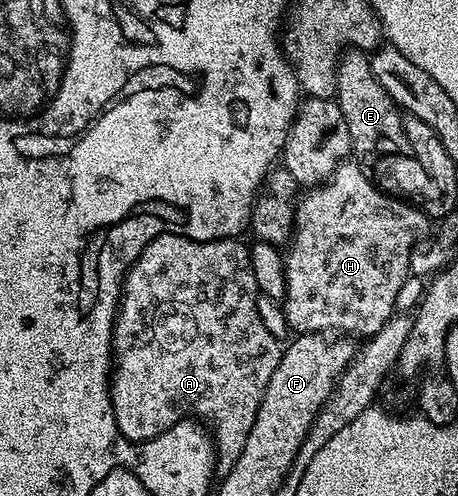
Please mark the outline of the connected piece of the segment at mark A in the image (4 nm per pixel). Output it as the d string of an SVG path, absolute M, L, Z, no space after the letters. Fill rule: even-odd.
M163 232L161 236L151 240L124 276L124 288L120 292L120 308L116 312L116 325L112 328L114 367L110 391L117 432L121 432L127 440L133 442L153 440L158 434L173 428L180 420L193 416L210 429L210 439L214 445L216 462L221 473L230 471L234 462L238 462L238 454L242 454L242 446L246 446L246 438L250 438L250 426L254 426L254 418L258 418L258 406L262 402L266 382L270 382L270 374L274 374L282 351L281 341L276 340L274 334L266 330L262 318L258 318L258 306L256 305L258 293L250 266L250 248L242 241L243 239L240 238L191 240L173 232Z

